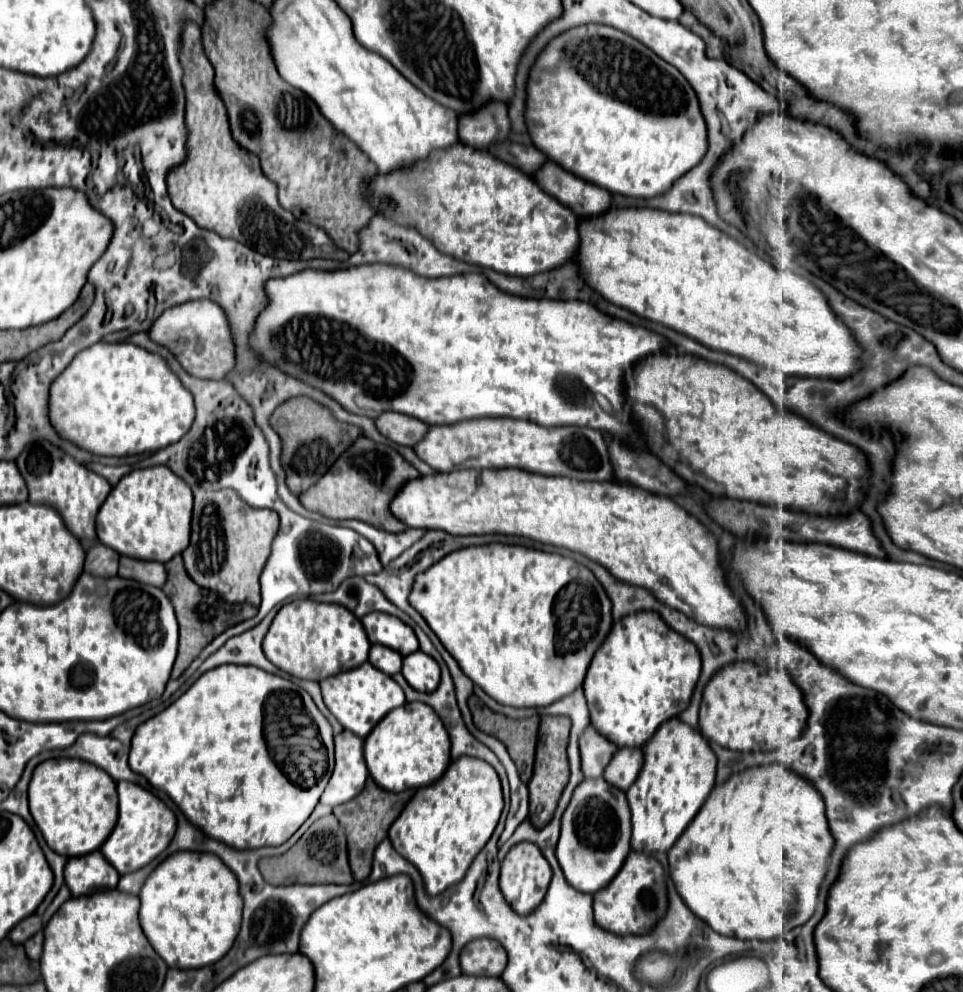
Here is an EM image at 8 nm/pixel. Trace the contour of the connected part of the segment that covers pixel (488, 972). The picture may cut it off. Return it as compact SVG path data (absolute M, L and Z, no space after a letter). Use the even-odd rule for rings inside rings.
M478 938L460 952L462 974L468 976L500 976L506 968L506 952L492 938Z

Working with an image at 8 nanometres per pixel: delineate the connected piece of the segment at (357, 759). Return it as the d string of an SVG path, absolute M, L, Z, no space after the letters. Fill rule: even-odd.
M350 730L334 736L336 744L336 766L332 778L320 798L322 804L340 806L358 796L368 778L368 768L364 762L364 740Z

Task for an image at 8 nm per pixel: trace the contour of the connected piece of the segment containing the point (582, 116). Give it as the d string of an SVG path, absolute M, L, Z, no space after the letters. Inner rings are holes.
M578 26L546 46L530 72L526 124L538 150L564 170L632 198L666 194L708 152L708 128L690 82L650 48L608 26Z

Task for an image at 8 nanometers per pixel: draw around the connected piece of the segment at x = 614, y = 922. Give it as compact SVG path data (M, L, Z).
M630 852L622 870L616 878L598 894L594 894L594 920L596 924L612 934L648 934L668 912L668 884L664 868L656 858L646 858L646 854Z

